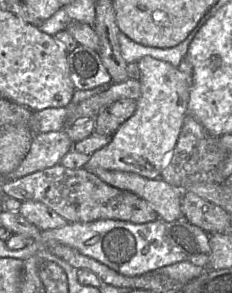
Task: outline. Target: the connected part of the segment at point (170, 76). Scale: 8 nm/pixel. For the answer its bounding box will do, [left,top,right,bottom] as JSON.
[83,56,192,179]

